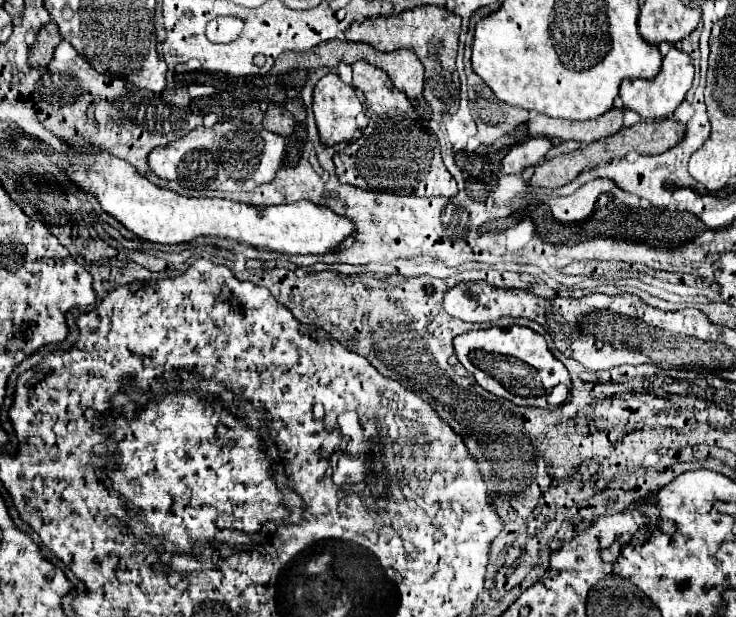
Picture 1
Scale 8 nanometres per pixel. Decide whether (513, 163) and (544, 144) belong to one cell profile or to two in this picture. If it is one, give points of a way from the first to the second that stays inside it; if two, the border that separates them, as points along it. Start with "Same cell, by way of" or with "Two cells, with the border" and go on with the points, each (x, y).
Same cell, by way of (525, 162)

